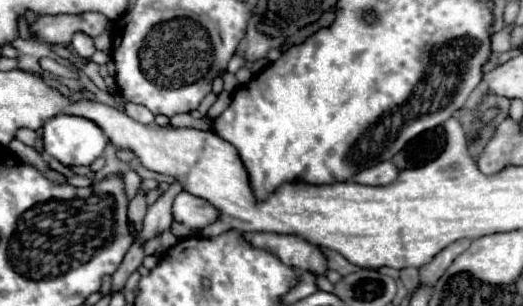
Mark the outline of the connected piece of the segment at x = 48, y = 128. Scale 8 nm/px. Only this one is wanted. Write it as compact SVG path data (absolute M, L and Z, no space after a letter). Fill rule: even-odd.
M60 114L44 124L44 150L64 166L90 166L106 144L104 132L82 116Z

